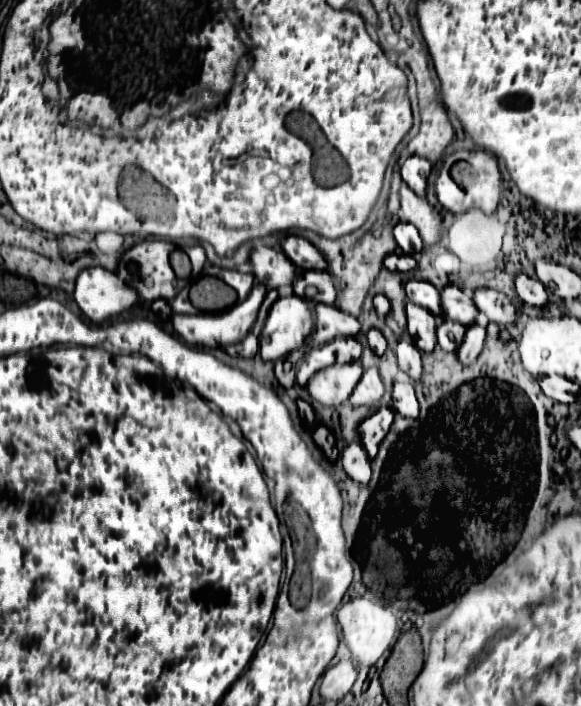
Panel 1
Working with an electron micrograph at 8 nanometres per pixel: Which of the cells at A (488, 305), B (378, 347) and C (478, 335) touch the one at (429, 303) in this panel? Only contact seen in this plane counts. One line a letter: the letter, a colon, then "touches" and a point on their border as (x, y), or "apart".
A: apart
B: apart
C: apart

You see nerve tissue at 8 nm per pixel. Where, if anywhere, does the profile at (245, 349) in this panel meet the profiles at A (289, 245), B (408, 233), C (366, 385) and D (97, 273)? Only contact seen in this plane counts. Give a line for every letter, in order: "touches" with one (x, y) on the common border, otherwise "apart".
A: apart
B: apart
C: apart
D: apart

